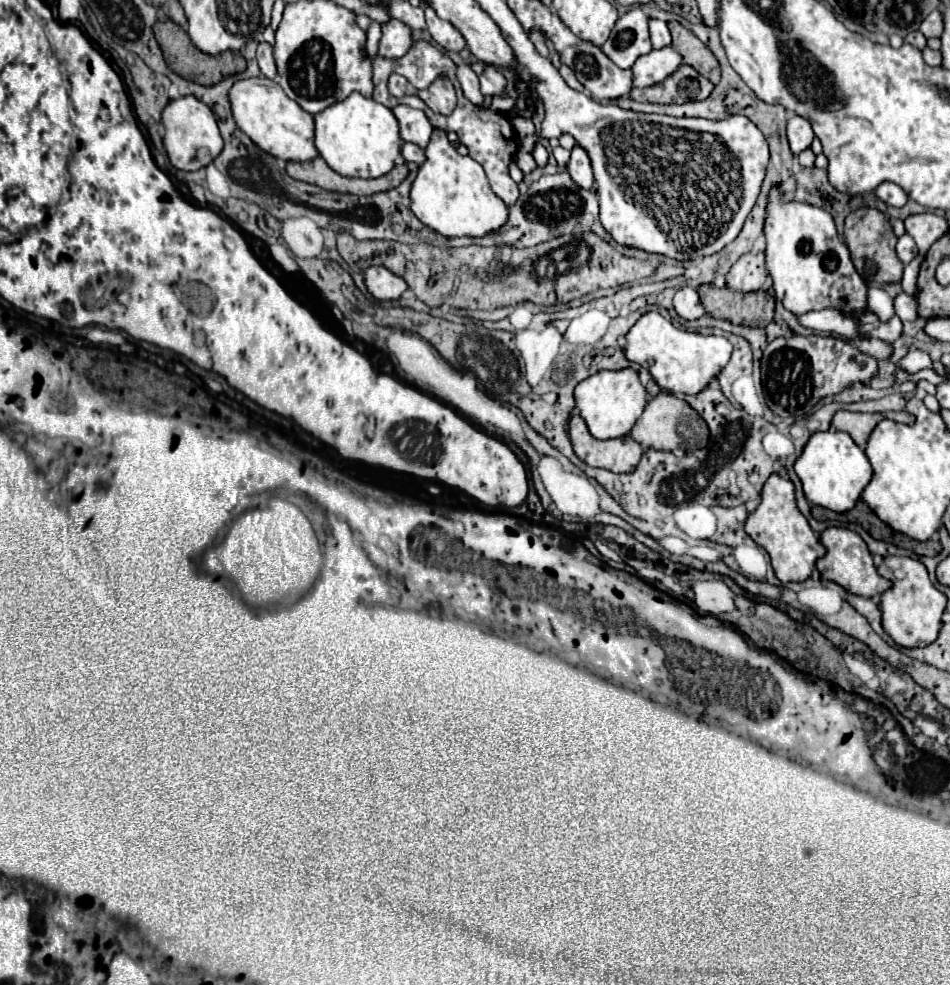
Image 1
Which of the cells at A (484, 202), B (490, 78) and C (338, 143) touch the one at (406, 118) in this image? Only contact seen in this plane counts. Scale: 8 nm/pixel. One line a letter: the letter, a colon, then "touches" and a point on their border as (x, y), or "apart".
A: touches (429, 139)
B: apart
C: touches (397, 125)

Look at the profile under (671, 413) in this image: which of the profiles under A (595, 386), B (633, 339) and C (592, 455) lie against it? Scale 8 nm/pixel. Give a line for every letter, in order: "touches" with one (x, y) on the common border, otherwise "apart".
A: touches (638, 417)
B: touches (673, 393)
C: touches (635, 440)

